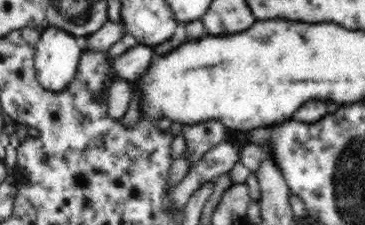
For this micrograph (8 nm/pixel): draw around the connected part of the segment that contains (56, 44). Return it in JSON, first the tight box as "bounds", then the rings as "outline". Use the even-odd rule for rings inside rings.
{"bounds":[34,25,85,92],"outline":[[[49,25],[40,34],[34,58],[37,81],[43,88],[59,92],[75,76],[85,49],[85,37]]]}

